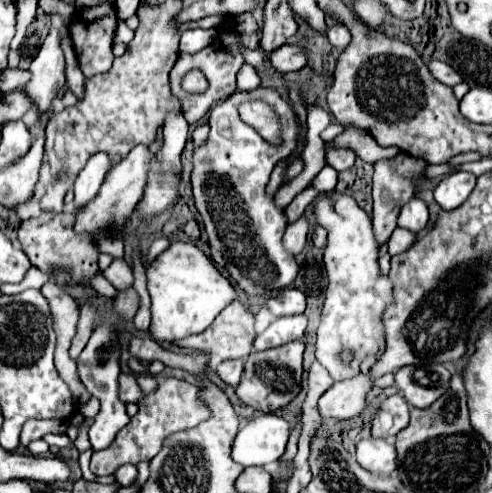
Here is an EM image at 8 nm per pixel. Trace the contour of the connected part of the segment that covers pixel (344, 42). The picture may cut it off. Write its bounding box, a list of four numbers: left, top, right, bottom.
[328,24,350,50]

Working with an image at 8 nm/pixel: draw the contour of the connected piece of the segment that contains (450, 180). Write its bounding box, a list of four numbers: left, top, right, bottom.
[434,170,476,210]

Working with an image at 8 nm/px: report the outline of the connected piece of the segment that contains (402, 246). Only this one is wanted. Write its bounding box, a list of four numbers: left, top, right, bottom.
[388,228,416,256]

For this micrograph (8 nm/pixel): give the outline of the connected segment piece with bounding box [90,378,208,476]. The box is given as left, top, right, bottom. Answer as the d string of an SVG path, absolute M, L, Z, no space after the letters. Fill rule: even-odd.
M164 378L158 382L158 388L144 396L138 404L138 414L130 418L130 422L116 434L114 442L92 454L90 460L90 470L96 476L110 476L114 474L114 470L122 464L138 464L142 460L150 460L152 456L156 456L160 452L160 442L176 432L176 430L186 430L196 426L196 422L208 418L208 408L198 400L198 388L194 384L188 384L186 380L178 380L178 378Z

